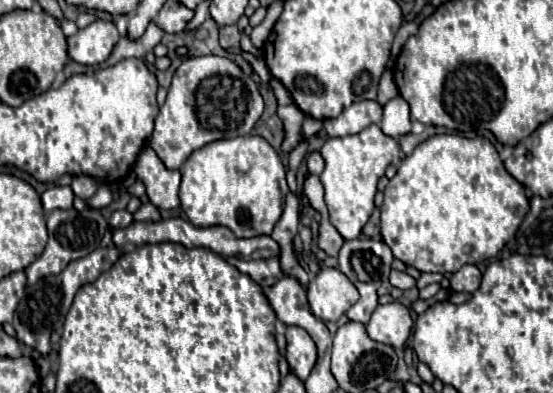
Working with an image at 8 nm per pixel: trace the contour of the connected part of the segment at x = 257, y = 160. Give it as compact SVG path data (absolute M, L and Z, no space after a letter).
M244 136L234 140L218 140L206 144L192 152L192 156L180 168L182 184L180 184L180 202L188 220L194 226L226 226L232 230L236 238L256 238L270 236L276 222L284 212L284 198L288 194L286 184L286 168L278 156L278 152L260 136Z

